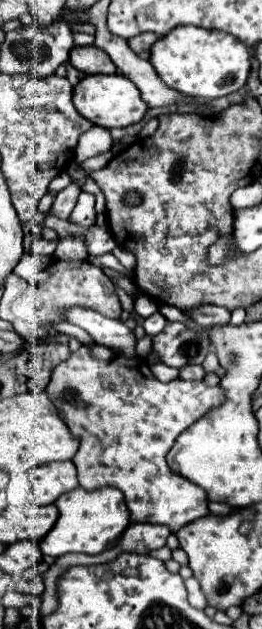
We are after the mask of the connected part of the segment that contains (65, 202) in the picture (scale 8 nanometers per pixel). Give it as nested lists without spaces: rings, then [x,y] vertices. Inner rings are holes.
[[[72,181],[70,185],[55,197],[55,203],[51,207],[51,213],[57,215],[57,217],[61,217],[61,219],[67,219],[71,215],[73,207],[75,207],[75,203],[77,203],[77,197],[79,197],[81,191],[81,188]]]

